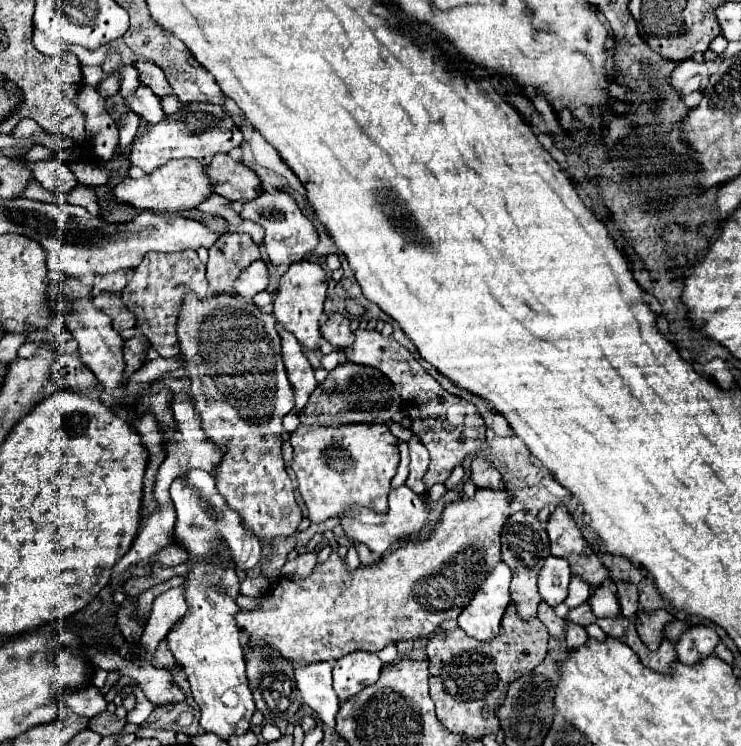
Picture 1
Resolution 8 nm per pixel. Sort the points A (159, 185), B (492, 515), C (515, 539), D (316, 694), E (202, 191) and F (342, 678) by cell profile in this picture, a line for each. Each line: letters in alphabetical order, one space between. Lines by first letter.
A E
B
C
D
F

